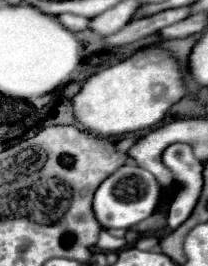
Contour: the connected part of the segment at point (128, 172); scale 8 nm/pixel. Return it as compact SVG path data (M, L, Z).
M125 164L119 170L115 170L109 178L105 178L101 182L101 186L97 188L95 198L93 198L93 212L103 228L129 230L137 222L151 216L151 212L161 204L161 200L163 200L163 190L157 186L155 176L151 176L147 170L143 170L135 164L131 164L131 166Z

